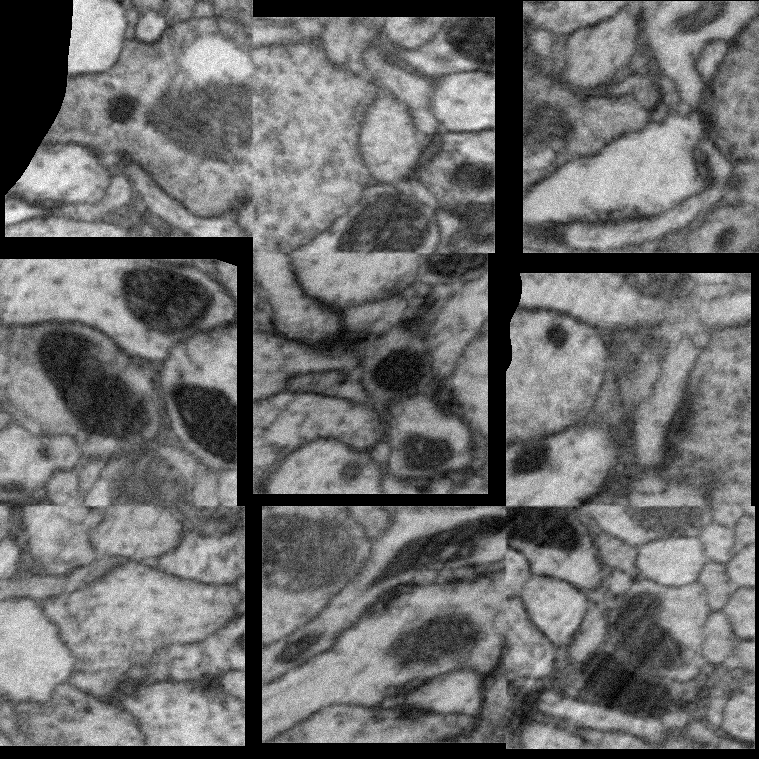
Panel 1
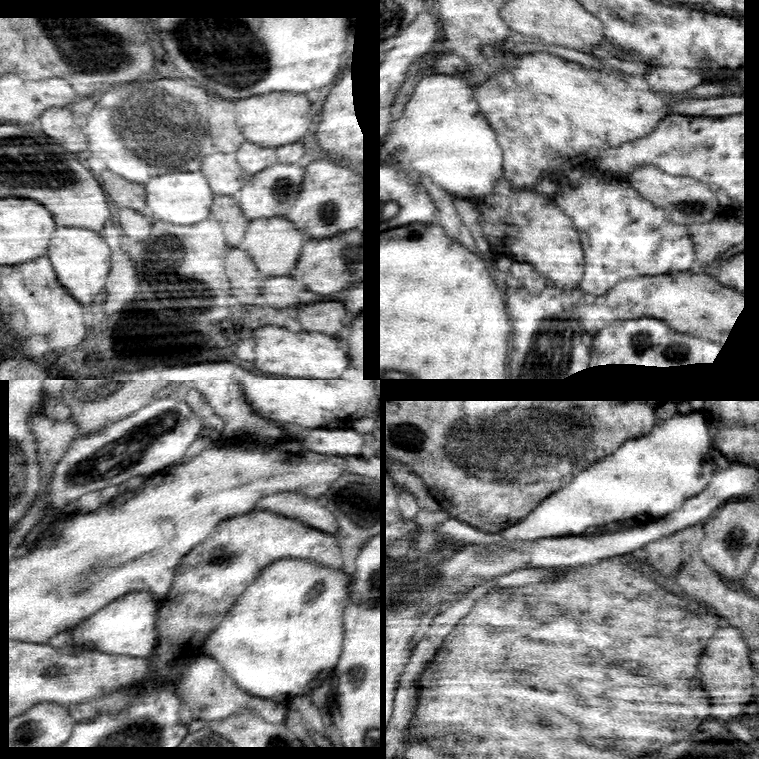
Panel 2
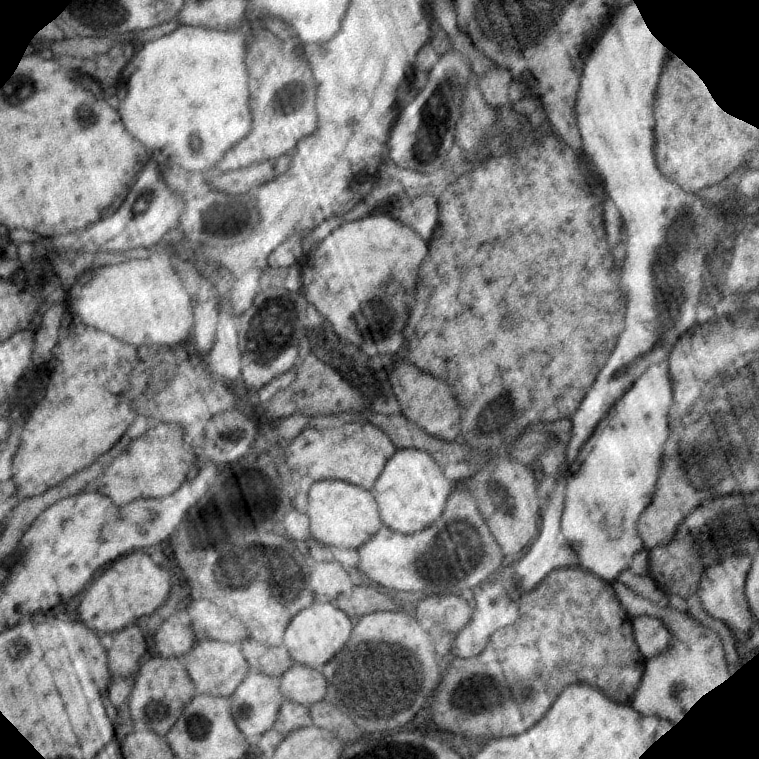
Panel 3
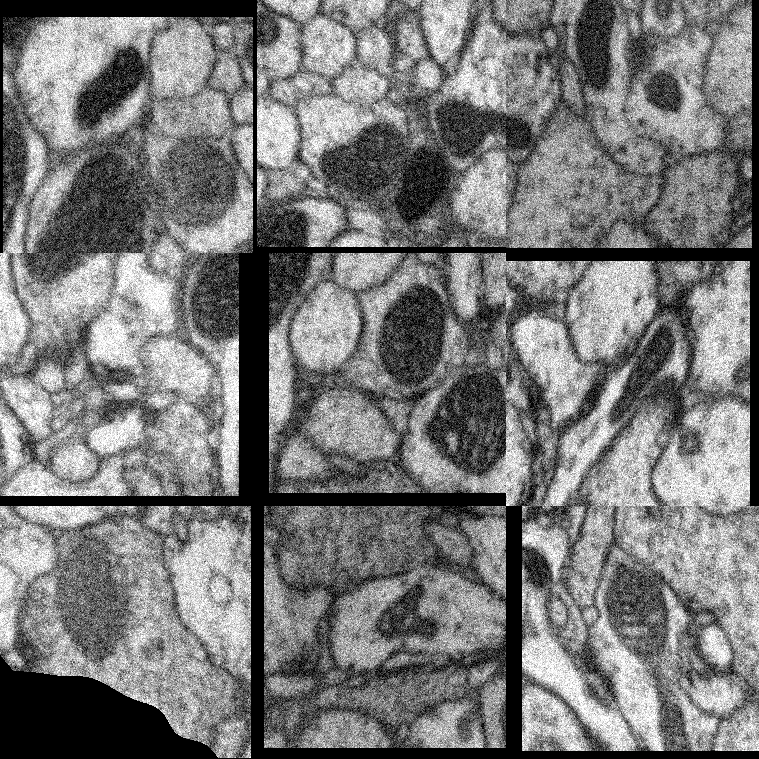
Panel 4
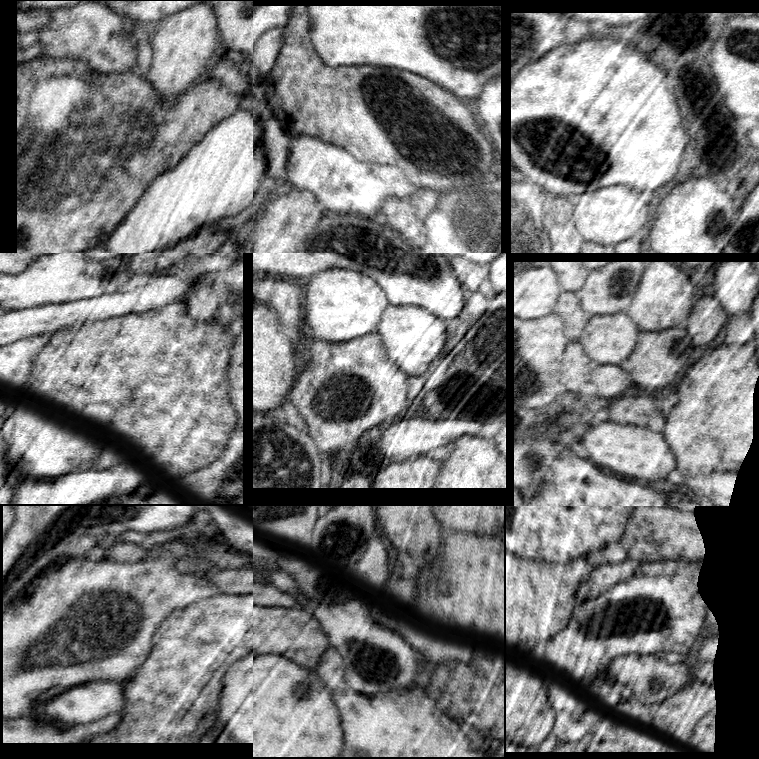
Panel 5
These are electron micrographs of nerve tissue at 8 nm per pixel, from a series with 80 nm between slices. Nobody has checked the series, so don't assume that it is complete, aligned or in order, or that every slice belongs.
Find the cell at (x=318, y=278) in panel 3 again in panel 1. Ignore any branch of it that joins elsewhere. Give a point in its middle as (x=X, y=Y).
(x=377, y=259)

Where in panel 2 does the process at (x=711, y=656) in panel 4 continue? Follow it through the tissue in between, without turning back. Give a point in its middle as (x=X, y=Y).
(x=126, y=627)

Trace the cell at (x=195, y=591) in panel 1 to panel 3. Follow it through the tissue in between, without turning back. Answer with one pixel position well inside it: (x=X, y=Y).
(x=82, y=413)

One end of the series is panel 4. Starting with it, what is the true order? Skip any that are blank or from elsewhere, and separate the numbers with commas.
4, 5, 1, 2, 3

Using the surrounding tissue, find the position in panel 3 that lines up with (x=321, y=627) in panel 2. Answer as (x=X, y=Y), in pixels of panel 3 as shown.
(x=158, y=119)

